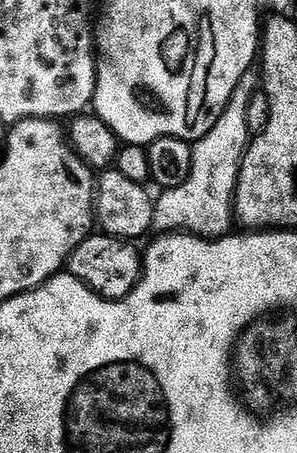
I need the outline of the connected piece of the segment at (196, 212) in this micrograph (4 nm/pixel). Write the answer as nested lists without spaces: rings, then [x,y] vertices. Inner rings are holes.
[[[249,72],[242,76],[238,88],[234,88],[234,96],[230,96],[222,116],[218,116],[218,124],[214,124],[214,128],[210,128],[210,132],[206,132],[206,136],[199,138],[193,145],[194,168],[190,172],[190,180],[186,180],[186,184],[181,184],[178,188],[163,191],[159,195],[161,198],[157,197],[155,199],[154,220],[152,221],[153,231],[159,232],[161,235],[175,234],[177,232],[195,234],[198,238],[215,240],[225,237],[233,229],[236,185],[238,184],[244,153],[247,152],[250,141],[246,114],[250,98],[258,90],[258,78],[257,75],[256,78],[254,75],[255,73]]]

